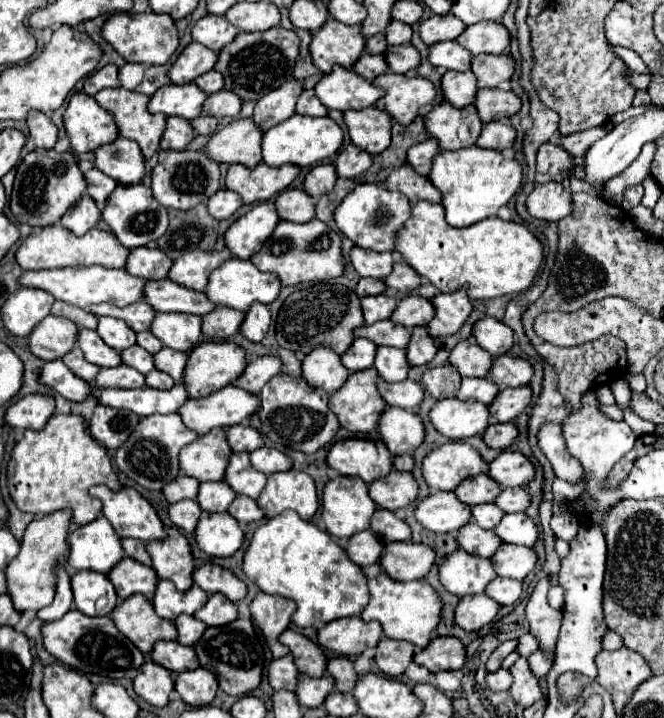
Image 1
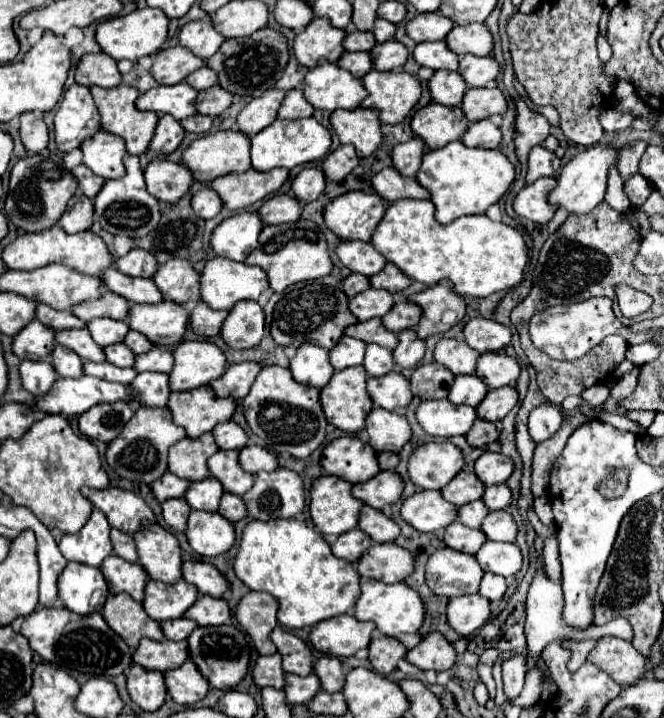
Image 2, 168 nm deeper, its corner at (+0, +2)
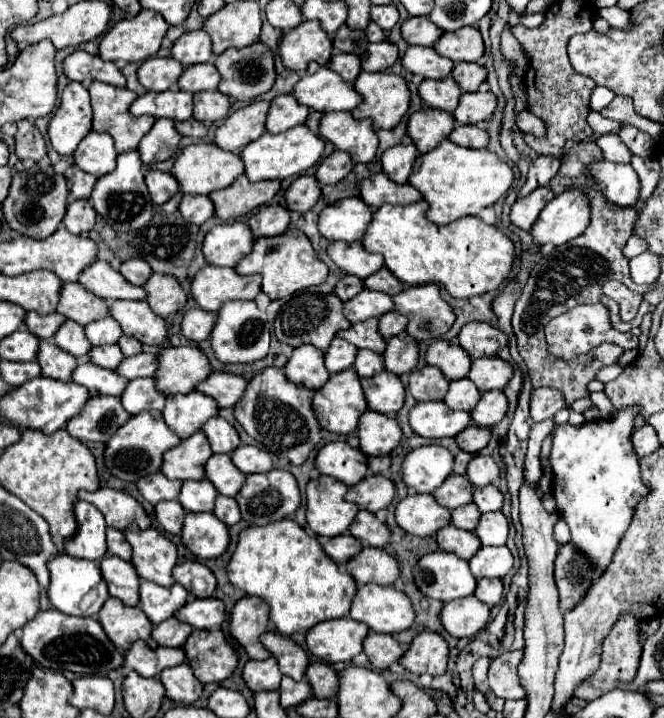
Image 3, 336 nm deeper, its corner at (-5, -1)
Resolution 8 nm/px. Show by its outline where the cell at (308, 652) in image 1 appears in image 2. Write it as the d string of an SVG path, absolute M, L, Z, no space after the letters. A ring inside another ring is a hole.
M274 628L270 634L272 642L276 644L278 652L282 654L282 668L284 672L308 676L312 674L312 650L306 642L284 628Z

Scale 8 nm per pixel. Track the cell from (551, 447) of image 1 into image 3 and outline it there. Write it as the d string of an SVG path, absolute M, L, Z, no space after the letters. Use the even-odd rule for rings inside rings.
M551 387L533 389L533 393L531 393L533 423L541 423L545 419L551 419L563 407L567 407L567 405L563 401L563 395L557 389L551 389Z

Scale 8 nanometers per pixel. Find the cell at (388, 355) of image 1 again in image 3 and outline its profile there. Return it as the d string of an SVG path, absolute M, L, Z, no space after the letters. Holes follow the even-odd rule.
M371 349L357 351L355 371L359 377L373 377L375 373L381 373L383 371L383 355L371 353Z

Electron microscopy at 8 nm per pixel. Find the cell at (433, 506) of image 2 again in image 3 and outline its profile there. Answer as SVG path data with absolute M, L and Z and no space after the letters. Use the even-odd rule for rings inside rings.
M407 495L395 509L395 519L399 521L399 527L403 531L427 537L435 535L439 529L443 529L447 523L451 523L451 511L447 507L441 507L433 495Z

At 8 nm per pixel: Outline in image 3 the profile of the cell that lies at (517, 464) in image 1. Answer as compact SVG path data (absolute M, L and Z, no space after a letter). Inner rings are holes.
M475 455L473 461L467 467L467 479L475 487L491 485L499 475L501 475L501 471L499 471L497 463L491 457L487 457L487 455Z

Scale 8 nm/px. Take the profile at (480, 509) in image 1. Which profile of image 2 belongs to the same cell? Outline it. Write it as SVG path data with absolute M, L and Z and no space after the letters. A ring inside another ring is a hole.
M482 500L468 502L458 508L458 520L468 528L480 528L482 518L488 514L486 506L482 506Z

